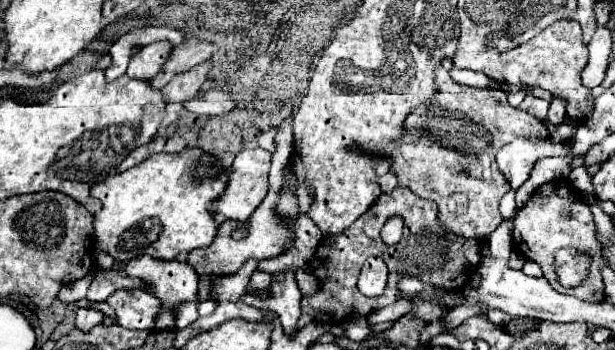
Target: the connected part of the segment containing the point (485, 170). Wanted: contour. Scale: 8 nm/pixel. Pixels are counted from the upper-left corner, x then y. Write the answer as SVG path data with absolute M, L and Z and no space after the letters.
M438 67L434 75L436 75L438 95L430 99L430 103L424 103L422 107L416 107L414 111L410 111L410 115L406 117L406 127L410 127L410 135L406 139L398 139L390 143L388 147L382 147L384 149L382 157L392 161L390 171L398 177L400 187L408 187L416 195L438 203L440 227L448 229L452 235L458 235L458 237L486 239L502 223L498 203L508 191L506 189L508 185L504 185L504 177L498 177L498 171L496 171L498 165L494 163L498 149L516 137L542 139L548 135L548 129L544 121L508 105L504 91L494 91L488 87L478 89L478 87L458 85L450 79L444 67Z

